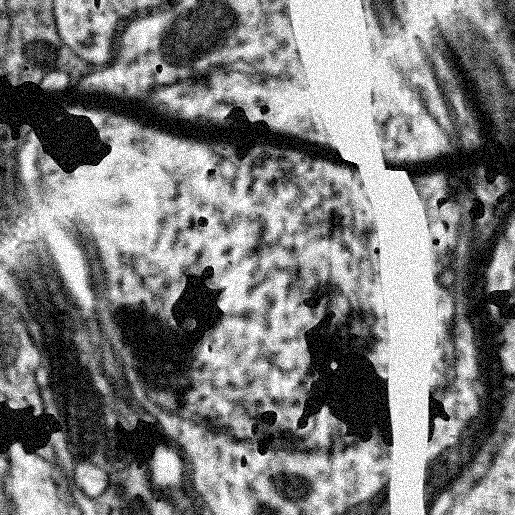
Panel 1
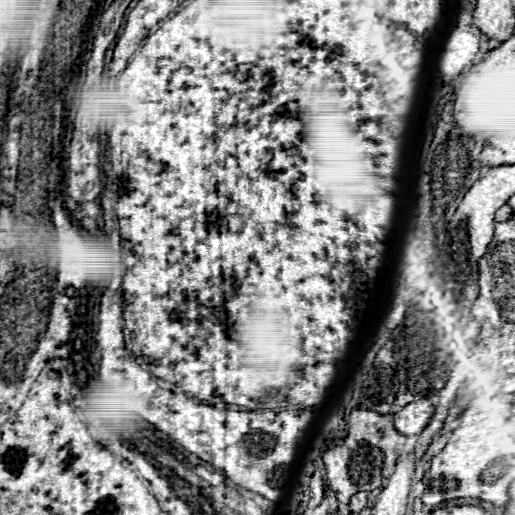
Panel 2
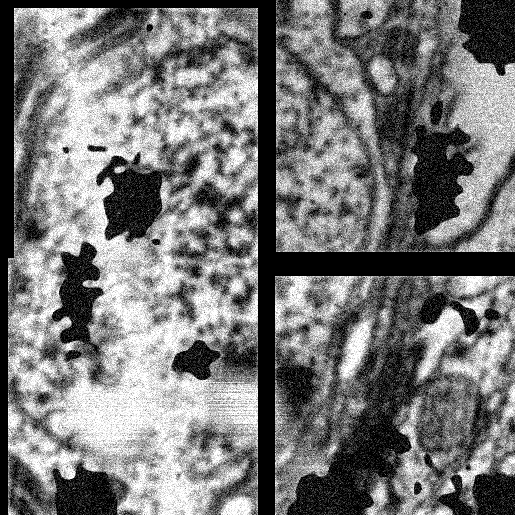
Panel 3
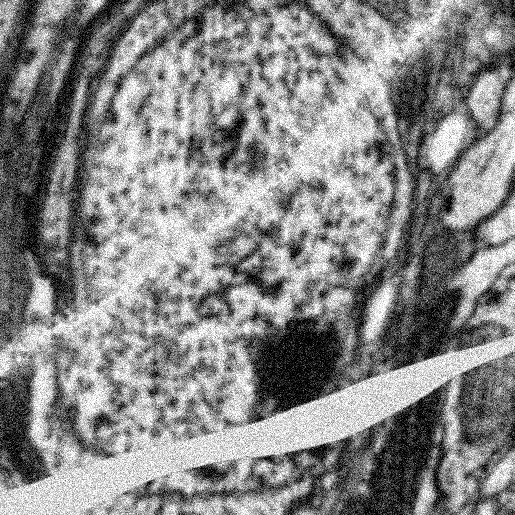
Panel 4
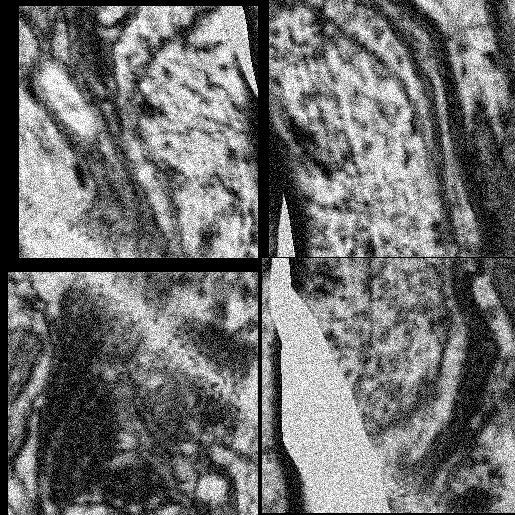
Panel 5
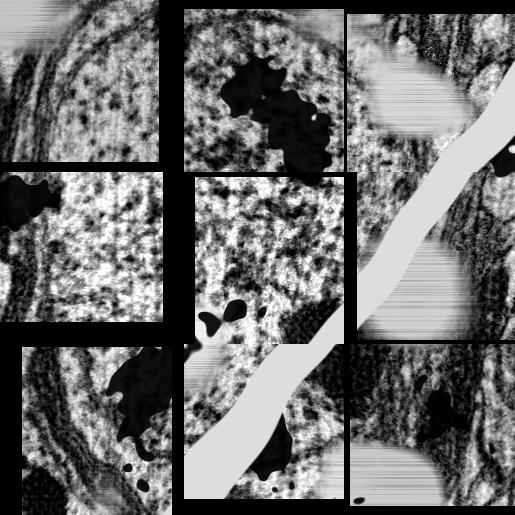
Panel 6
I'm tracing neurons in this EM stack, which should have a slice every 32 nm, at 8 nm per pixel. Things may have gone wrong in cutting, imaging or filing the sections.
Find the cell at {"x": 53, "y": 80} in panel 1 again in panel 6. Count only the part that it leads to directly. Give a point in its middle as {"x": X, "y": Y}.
{"x": 404, "y": 52}

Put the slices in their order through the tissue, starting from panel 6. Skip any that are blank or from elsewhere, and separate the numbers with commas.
6, 5, 4, 3, 2, 1

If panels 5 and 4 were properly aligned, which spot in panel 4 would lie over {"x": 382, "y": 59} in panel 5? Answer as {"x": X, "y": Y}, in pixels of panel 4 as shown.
{"x": 138, "y": 55}

